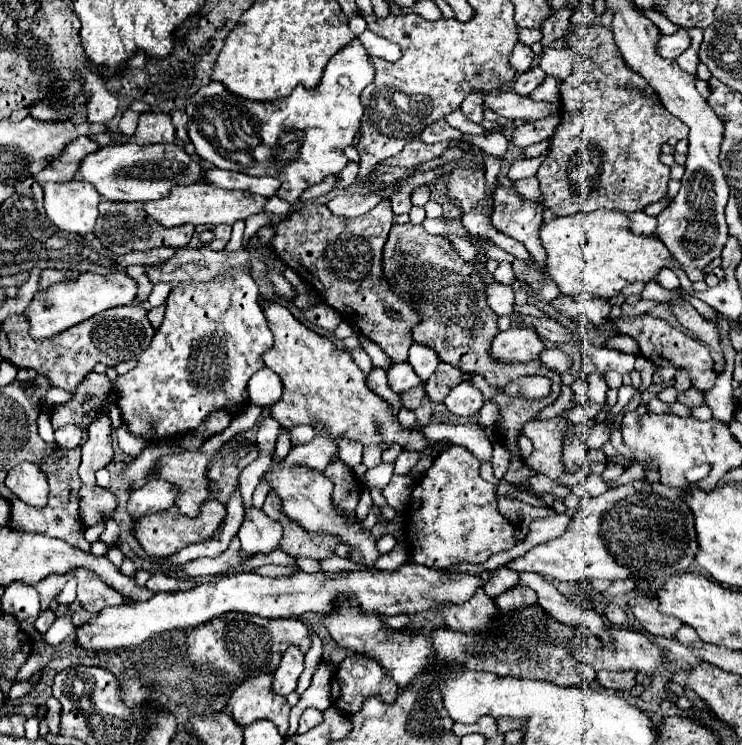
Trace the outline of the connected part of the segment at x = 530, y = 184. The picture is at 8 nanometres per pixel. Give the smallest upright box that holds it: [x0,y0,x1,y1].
[513,176,541,204]

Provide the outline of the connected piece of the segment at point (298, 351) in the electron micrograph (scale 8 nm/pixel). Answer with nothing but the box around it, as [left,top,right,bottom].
[261,298,429,452]

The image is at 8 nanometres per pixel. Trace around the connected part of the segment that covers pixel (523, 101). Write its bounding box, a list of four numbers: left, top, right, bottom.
[485,90,557,120]

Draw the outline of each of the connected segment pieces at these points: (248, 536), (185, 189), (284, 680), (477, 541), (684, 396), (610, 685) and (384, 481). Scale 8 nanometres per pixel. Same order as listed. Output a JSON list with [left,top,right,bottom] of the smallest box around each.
[[237,506,283,554],[145,184,267,226],[271,646,303,696],[407,446,515,568],[677,388,705,408],[597,670,637,694],[365,462,393,488]]

